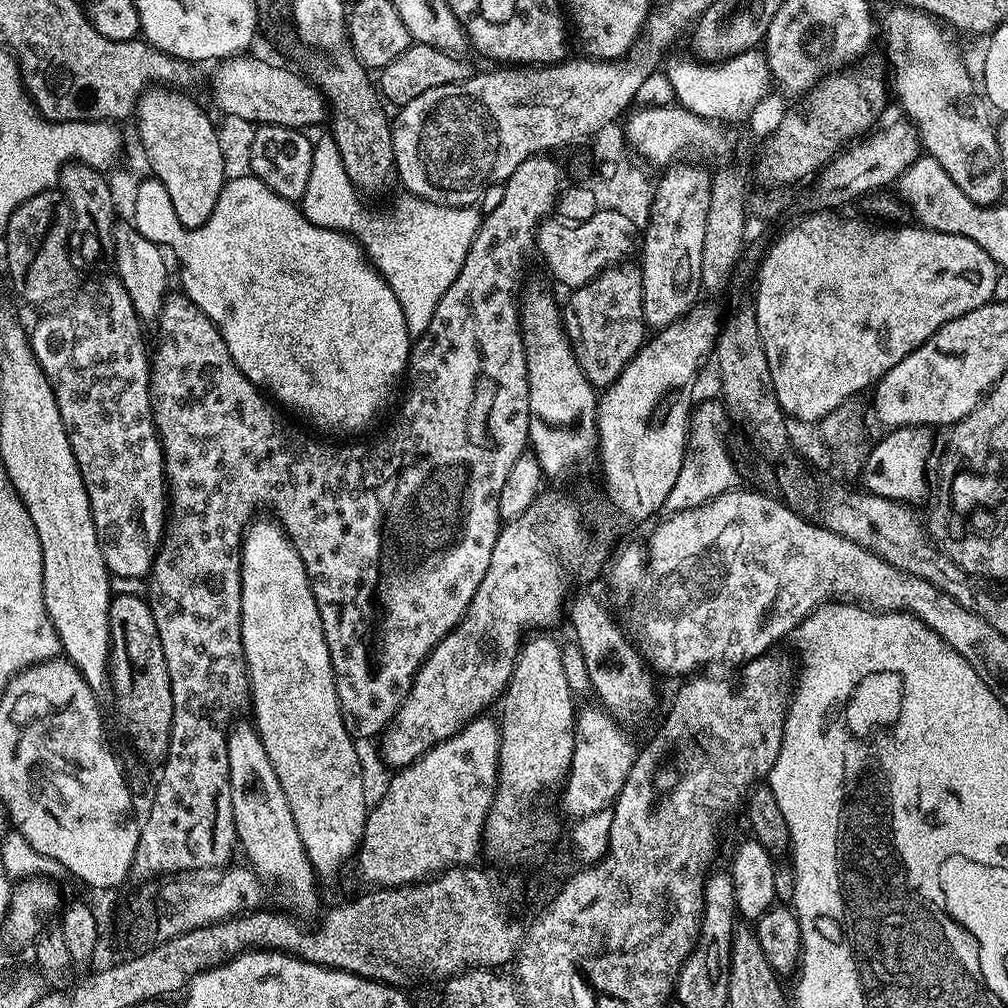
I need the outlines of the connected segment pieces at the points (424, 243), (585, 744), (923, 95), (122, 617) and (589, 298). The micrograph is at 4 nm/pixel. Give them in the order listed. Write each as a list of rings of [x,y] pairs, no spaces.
[[[324,134],[320,141],[313,143],[310,182],[306,182],[302,201],[304,217],[319,228],[345,232],[364,249],[369,264],[383,276],[390,290],[394,290],[409,333],[418,337],[430,326],[442,294],[458,278],[458,270],[462,270],[462,262],[466,262],[466,254],[480,229],[482,212],[476,206],[451,208],[423,200],[421,196],[403,195],[389,212],[371,212],[350,182],[331,135]]]
[[[584,707],[576,717],[576,745],[574,746],[574,758],[572,759],[572,769],[568,772],[568,779],[563,785],[564,791],[564,812],[571,818],[583,818],[593,816],[599,812],[611,809],[615,804],[622,786],[632,769],[632,763],[636,761],[638,751],[637,745],[632,745],[632,740],[623,732],[621,721],[615,720],[609,712],[605,712],[603,707]]]
[[[899,6],[885,14],[878,28],[884,31],[887,67],[896,71],[896,96],[905,112],[901,113],[916,127],[921,149],[942,165],[942,170],[954,178],[958,190],[970,202],[995,205],[1003,197],[1000,195],[1004,192],[1006,174],[1002,170],[994,120],[992,124],[993,113],[978,91],[977,81],[976,84],[972,81],[963,58],[944,37],[945,29],[919,8]]]
[[[136,594],[113,595],[110,606],[110,638],[112,639],[112,659],[110,661],[110,692],[116,695],[116,712],[136,747],[136,752],[144,760],[159,765],[168,754],[168,739],[172,733],[172,691],[170,674],[166,670],[166,658],[162,654],[160,631],[152,617],[147,599],[139,600]]]
[[[621,262],[605,268],[581,288],[571,289],[569,296],[562,315],[578,366],[582,366],[593,388],[605,390],[646,343],[642,274],[635,263]]]

